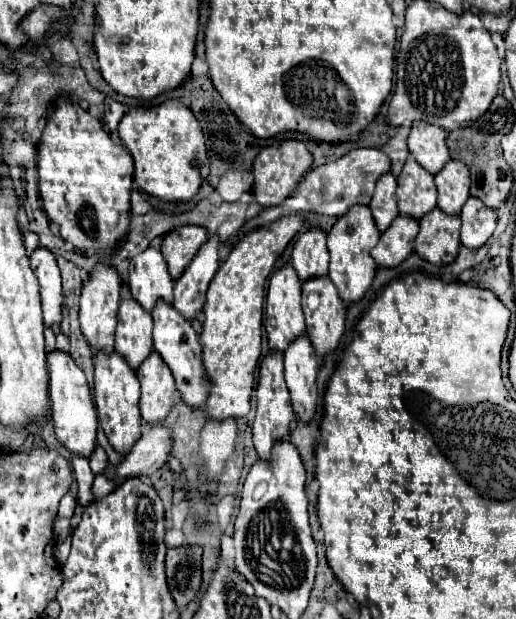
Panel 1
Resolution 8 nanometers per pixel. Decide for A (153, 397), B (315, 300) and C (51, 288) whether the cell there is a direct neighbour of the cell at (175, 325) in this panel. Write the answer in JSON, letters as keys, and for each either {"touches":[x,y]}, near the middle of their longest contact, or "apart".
{"A":{"touches":[167,366]},"B":"apart","C":"apart"}

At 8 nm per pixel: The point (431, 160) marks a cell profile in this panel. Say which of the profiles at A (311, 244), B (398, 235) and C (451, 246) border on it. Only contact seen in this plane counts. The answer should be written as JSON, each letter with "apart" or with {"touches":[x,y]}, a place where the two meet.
{"A":"apart","B":"apart","C":"apart"}

